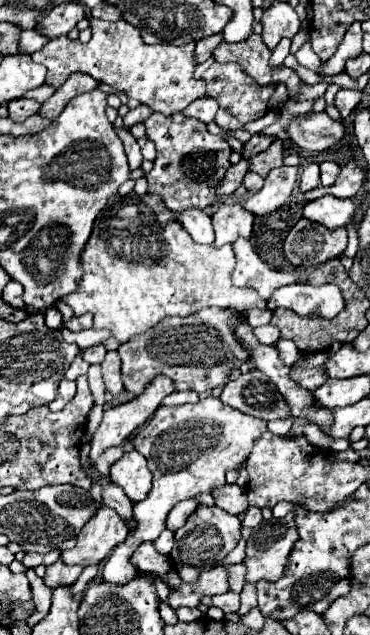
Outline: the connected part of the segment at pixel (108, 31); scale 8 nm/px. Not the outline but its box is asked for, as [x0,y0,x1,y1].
[32,18,206,114]

